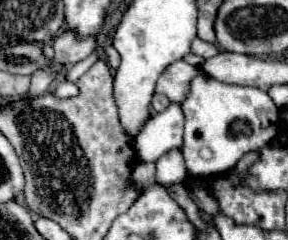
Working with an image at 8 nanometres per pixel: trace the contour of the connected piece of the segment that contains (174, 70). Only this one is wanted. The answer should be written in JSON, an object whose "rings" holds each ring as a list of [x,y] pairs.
{"rings":[[[178,60],[170,64],[158,78],[158,93],[164,94],[171,102],[182,102],[190,94],[190,82],[198,74],[202,74],[200,68],[194,68],[184,60]]]}

